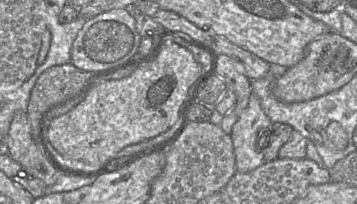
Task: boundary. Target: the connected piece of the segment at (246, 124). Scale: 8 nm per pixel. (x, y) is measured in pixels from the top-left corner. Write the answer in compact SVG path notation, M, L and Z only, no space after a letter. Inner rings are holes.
M251 93L247 107L241 112L230 134L236 158L236 171L248 173L265 161L258 142L265 142L273 122L266 115L259 98ZM259 134L263 136L259 139ZM264 138L264 139L263 139Z

